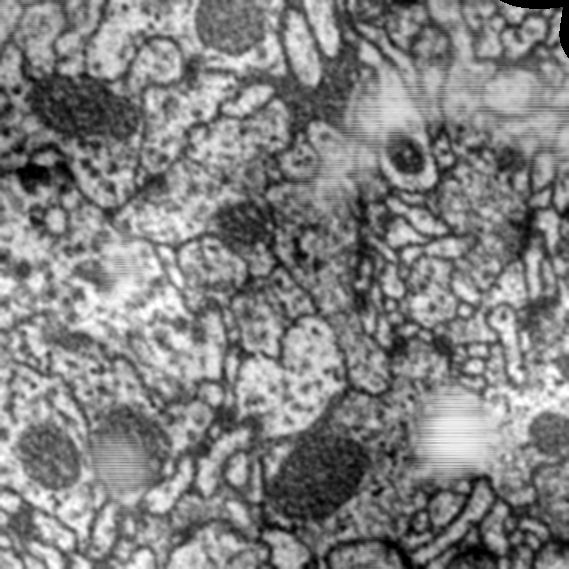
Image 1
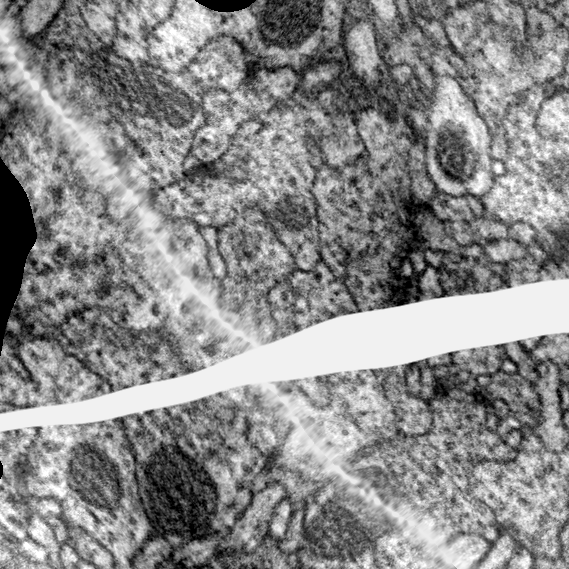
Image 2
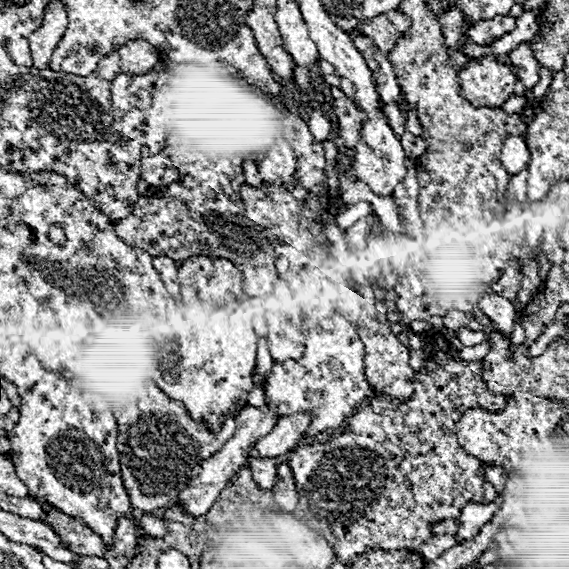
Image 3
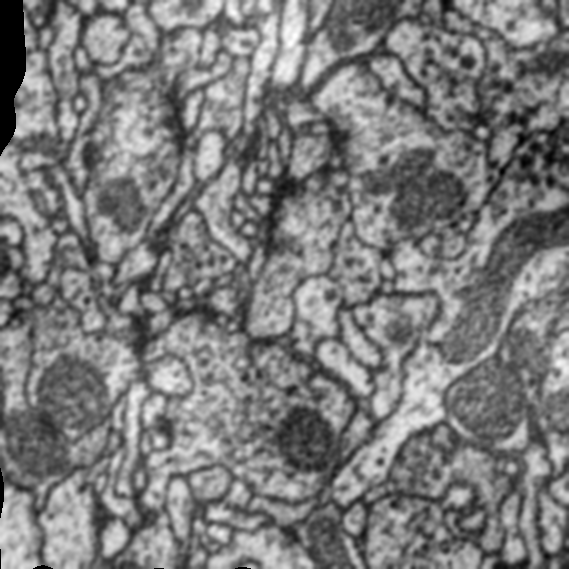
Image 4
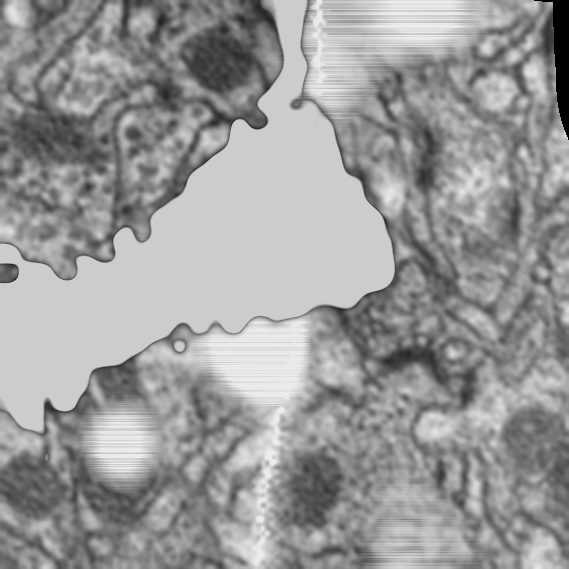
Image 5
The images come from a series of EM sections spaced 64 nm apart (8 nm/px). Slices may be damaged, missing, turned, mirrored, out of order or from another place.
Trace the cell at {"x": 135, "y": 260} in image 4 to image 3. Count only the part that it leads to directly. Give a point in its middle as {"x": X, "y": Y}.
{"x": 500, "y": 310}

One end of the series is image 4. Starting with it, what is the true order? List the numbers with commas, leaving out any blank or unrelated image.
4, 5, 3, 1, 2

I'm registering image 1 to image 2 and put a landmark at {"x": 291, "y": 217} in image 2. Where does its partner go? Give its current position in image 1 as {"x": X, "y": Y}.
{"x": 247, "y": 225}

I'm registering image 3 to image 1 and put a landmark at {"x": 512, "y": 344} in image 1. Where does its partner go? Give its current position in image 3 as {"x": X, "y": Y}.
{"x": 509, "y": 334}

